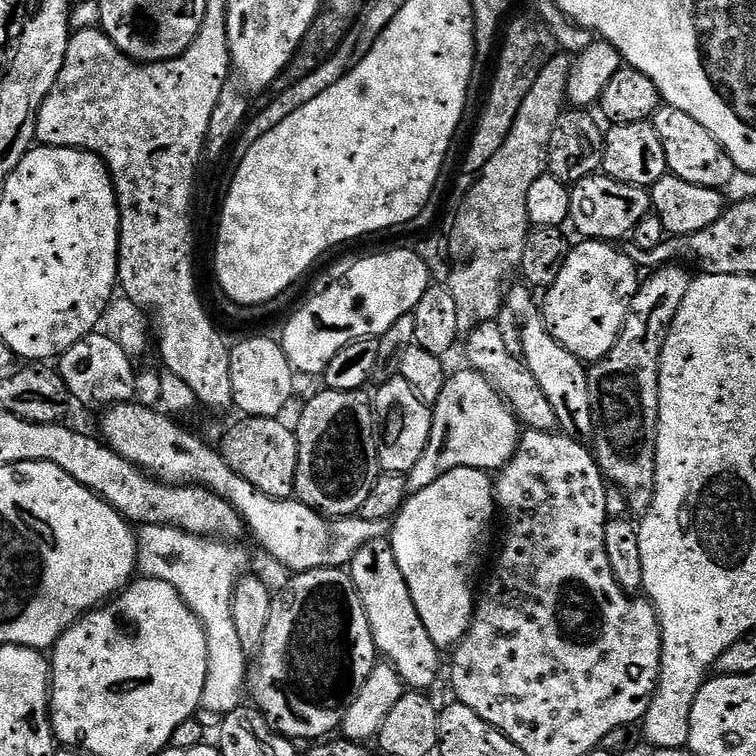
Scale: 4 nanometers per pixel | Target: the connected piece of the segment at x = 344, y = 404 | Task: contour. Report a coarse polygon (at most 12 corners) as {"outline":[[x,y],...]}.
{"outline":[[320,392],[294,424],[295,499],[352,518],[381,475],[364,392]]}

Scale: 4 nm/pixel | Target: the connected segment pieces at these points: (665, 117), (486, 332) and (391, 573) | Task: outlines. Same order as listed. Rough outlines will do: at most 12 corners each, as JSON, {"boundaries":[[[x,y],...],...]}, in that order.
{"boundaries":[[[665,107],[654,127],[671,175],[727,189],[736,163],[690,114]],[[496,322],[468,336],[468,360],[519,423],[556,432],[554,406]],[[387,539],[366,542],[350,575],[372,640],[405,685],[440,668]]]}

